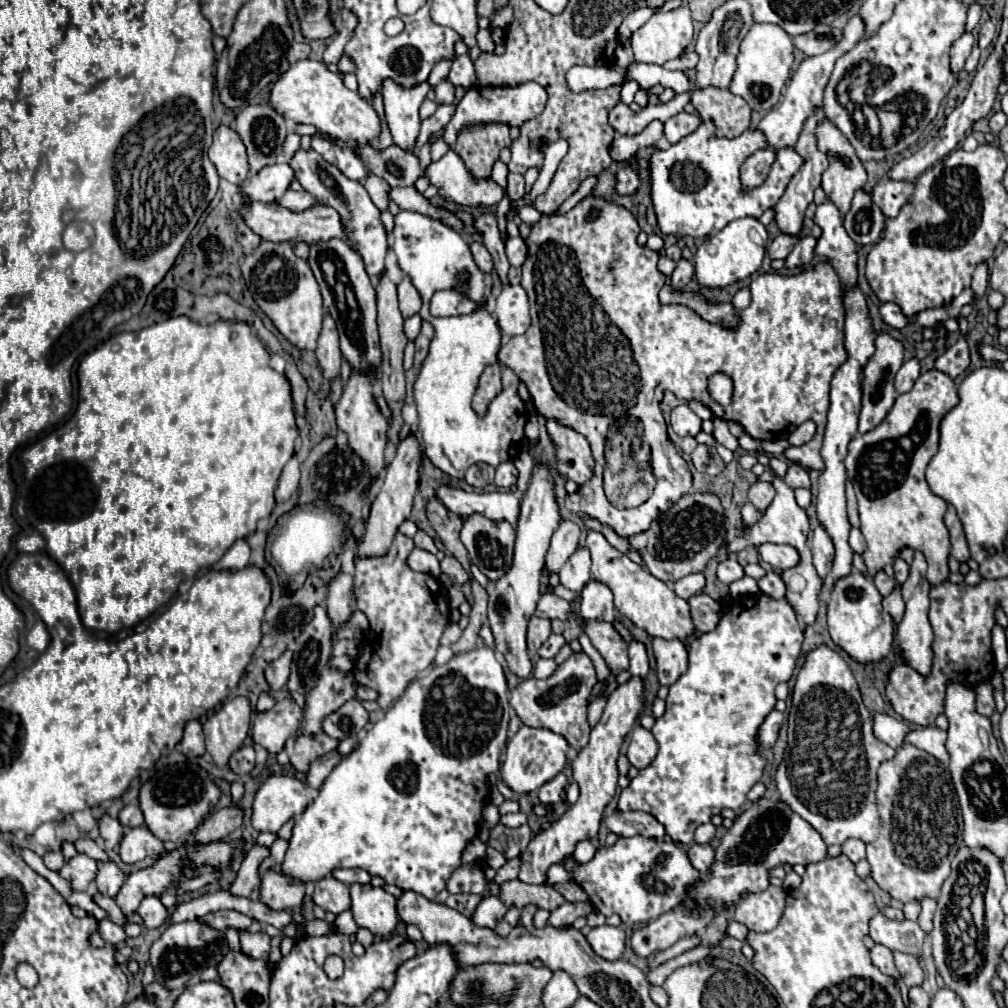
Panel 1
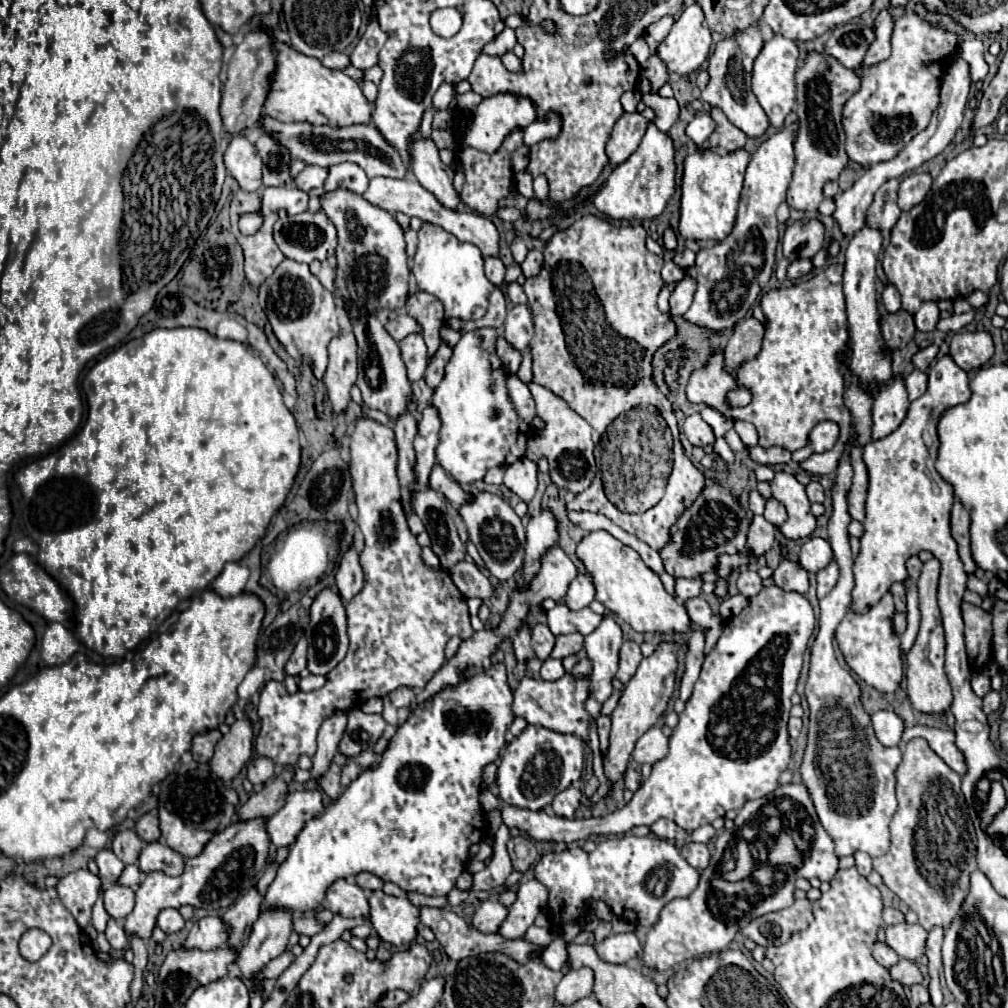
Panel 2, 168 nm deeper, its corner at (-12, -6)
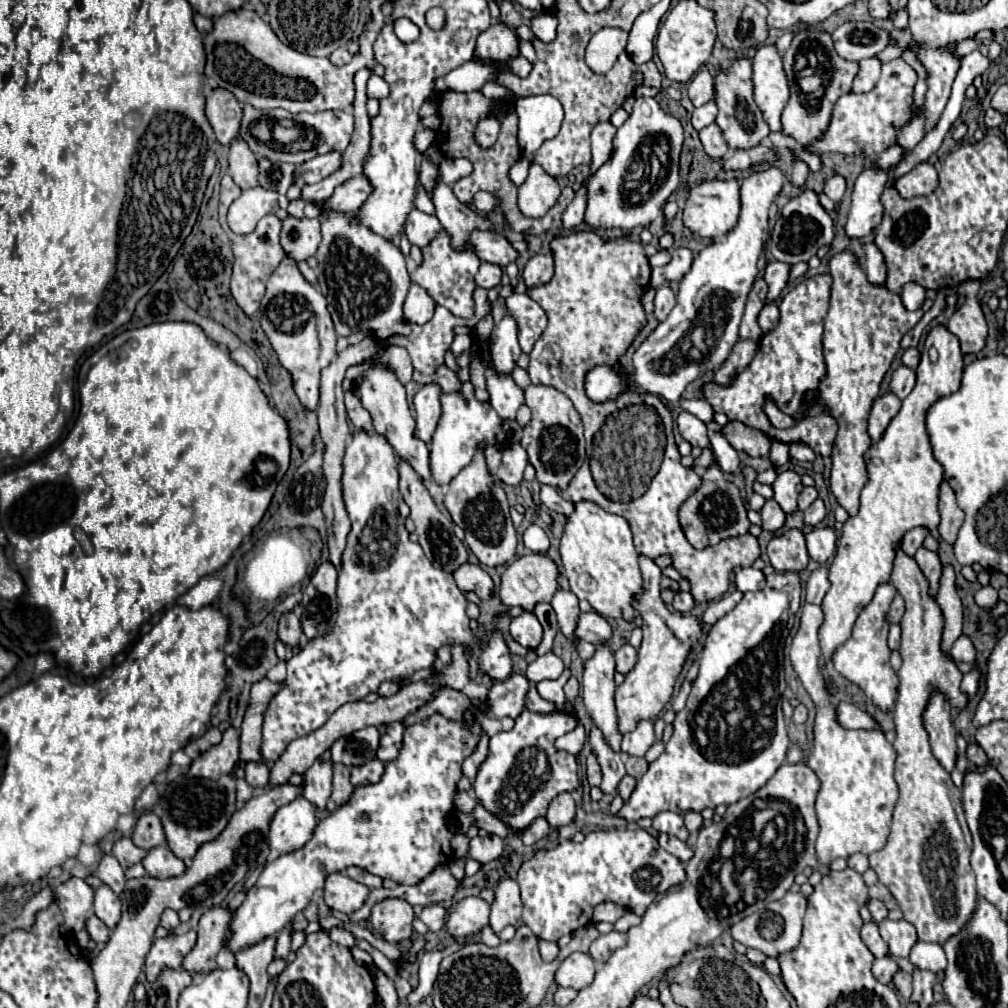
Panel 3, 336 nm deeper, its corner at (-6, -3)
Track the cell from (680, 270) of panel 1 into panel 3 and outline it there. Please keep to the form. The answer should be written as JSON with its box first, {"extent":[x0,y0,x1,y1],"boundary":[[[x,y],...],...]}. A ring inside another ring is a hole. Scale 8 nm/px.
{"extent":[655,285,677,321],"boundary":[[[669,285],[659,287],[655,295],[655,317],[659,321],[665,321],[675,305],[677,305],[677,293]]]}

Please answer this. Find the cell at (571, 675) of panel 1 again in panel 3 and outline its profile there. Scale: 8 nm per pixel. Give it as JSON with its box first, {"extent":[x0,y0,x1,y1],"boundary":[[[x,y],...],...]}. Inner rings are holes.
{"extent":[489,675,529,717],"boundary":[[[511,675],[501,683],[493,683],[489,689],[489,717],[519,717],[525,711],[525,697],[529,693],[529,681],[525,675]]]}

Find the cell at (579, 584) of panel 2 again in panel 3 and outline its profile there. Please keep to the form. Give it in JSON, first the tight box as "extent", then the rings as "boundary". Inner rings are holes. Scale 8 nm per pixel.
{"extent":[551,589,581,639],"boundary":[[[559,589],[553,595],[551,607],[557,613],[557,623],[559,623],[561,631],[565,633],[565,637],[567,639],[575,639],[575,635],[573,635],[573,623],[577,621],[577,615],[581,613],[579,611],[577,595],[573,591],[569,591],[569,589]]]}

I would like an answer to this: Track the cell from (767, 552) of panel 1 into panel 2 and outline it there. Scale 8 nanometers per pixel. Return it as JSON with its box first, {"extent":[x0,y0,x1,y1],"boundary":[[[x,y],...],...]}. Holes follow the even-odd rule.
{"extent":[799,538,833,572],"boundary":[[[809,538],[799,552],[799,562],[807,572],[819,572],[833,560],[833,550],[825,538]]]}

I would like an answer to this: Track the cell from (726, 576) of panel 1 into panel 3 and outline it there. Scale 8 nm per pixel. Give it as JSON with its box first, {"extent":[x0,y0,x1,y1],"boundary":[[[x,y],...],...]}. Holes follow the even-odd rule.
{"extent":[735,567,765,593],"boundary":[[[743,567],[743,569],[737,569],[735,573],[735,585],[741,593],[759,591],[765,585],[765,575],[763,571],[757,571],[753,567]]]}

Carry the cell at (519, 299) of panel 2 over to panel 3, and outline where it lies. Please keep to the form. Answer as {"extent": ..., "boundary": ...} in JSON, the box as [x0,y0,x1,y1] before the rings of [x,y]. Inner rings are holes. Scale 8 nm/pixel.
{"extent":[507,291,547,353],"boundary":[[[517,291],[507,297],[507,309],[517,321],[519,345],[523,353],[531,353],[535,341],[541,337],[543,329],[547,327],[545,311],[533,299],[527,299],[525,293]]]}

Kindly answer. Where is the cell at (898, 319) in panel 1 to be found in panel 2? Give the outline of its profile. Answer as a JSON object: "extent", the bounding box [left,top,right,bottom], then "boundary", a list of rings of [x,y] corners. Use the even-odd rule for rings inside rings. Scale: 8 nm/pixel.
{"extent":[881,284,901,312],"boundary":[[[887,284],[887,286],[885,286],[885,290],[883,290],[883,294],[881,294],[881,300],[883,300],[883,304],[885,304],[887,312],[897,312],[897,310],[901,308],[899,292],[897,292],[897,290],[895,290],[895,286],[891,286],[891,284]]]}

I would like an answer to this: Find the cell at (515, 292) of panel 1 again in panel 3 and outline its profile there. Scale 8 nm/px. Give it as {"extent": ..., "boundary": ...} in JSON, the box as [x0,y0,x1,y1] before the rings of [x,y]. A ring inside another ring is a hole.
{"extent":[491,313,521,375],"boundary":[[[507,313],[491,333],[491,365],[501,375],[509,375],[519,355],[521,347],[517,341],[517,321],[511,313]]]}

